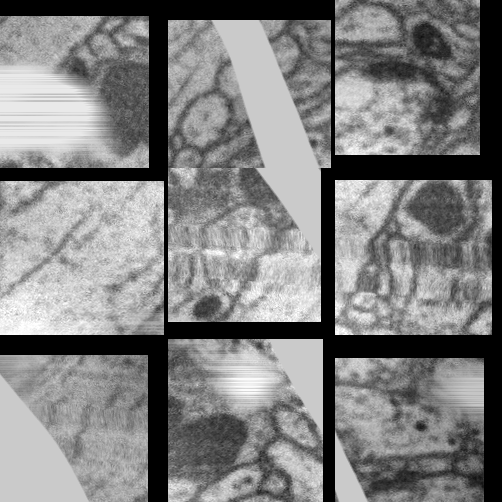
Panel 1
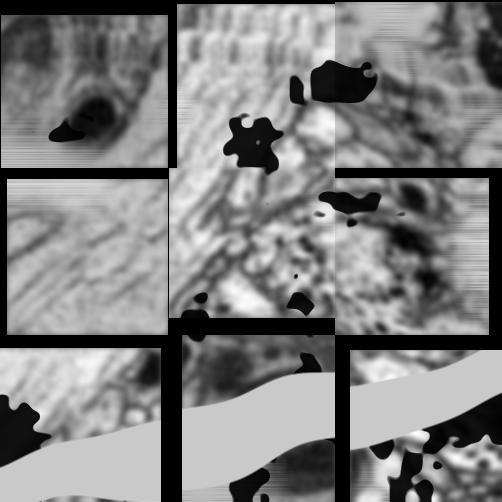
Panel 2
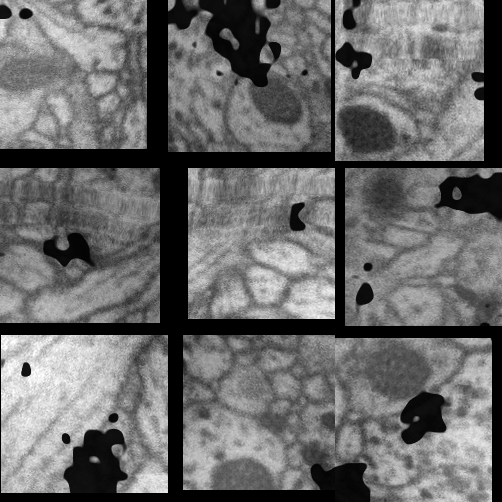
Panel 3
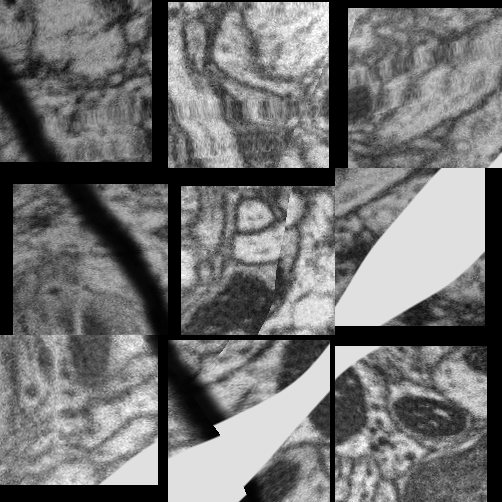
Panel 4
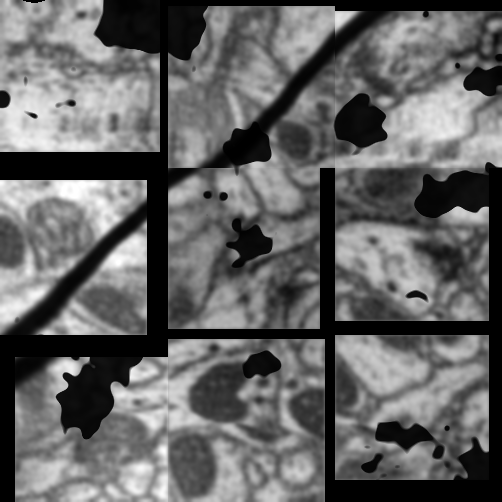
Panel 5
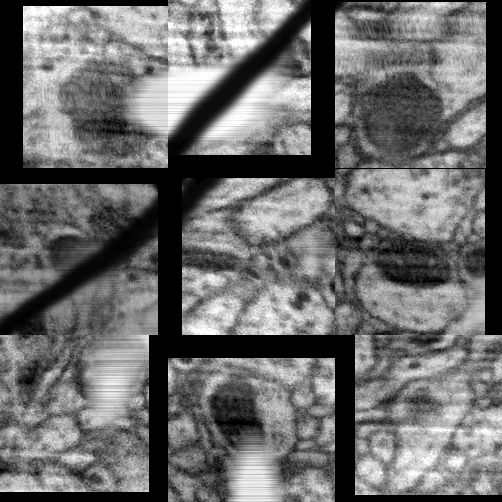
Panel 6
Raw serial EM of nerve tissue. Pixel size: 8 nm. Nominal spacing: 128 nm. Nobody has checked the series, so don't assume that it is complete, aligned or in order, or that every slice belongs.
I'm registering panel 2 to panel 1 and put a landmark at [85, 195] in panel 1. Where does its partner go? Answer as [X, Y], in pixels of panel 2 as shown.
[136, 149]

